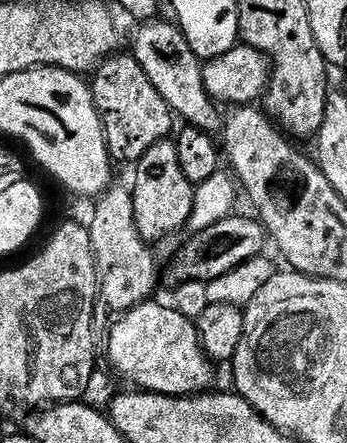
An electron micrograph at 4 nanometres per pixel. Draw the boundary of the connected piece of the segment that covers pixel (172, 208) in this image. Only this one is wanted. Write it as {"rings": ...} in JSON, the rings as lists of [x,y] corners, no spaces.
{"rings":[[[161,139],[146,150],[137,164],[138,183],[133,184],[136,225],[143,239],[153,241],[187,226],[194,209],[195,188],[183,178],[182,164],[178,161],[177,142]]]}

